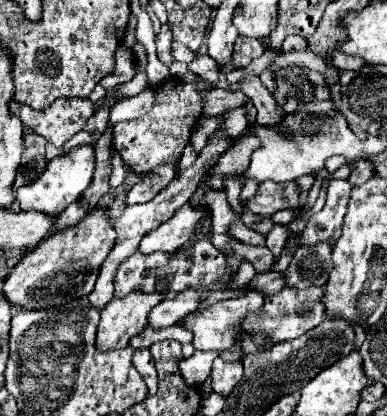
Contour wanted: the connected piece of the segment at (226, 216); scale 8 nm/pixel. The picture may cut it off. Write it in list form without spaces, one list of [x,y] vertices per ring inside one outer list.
[[[209,188],[205,192],[205,202],[211,208],[211,232],[213,234],[219,234],[219,230],[229,230],[231,222],[241,218],[241,214],[235,212],[231,208],[231,204],[227,202],[227,196],[225,196],[223,188],[219,188],[219,190]]]

